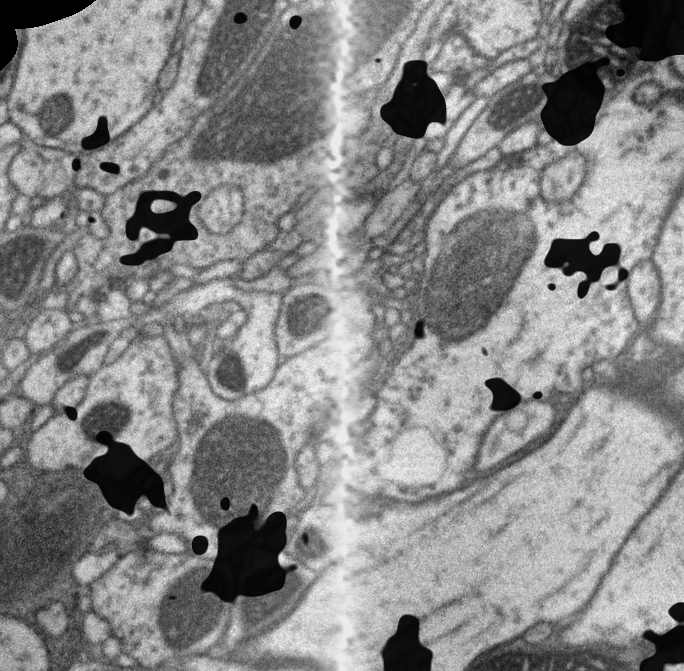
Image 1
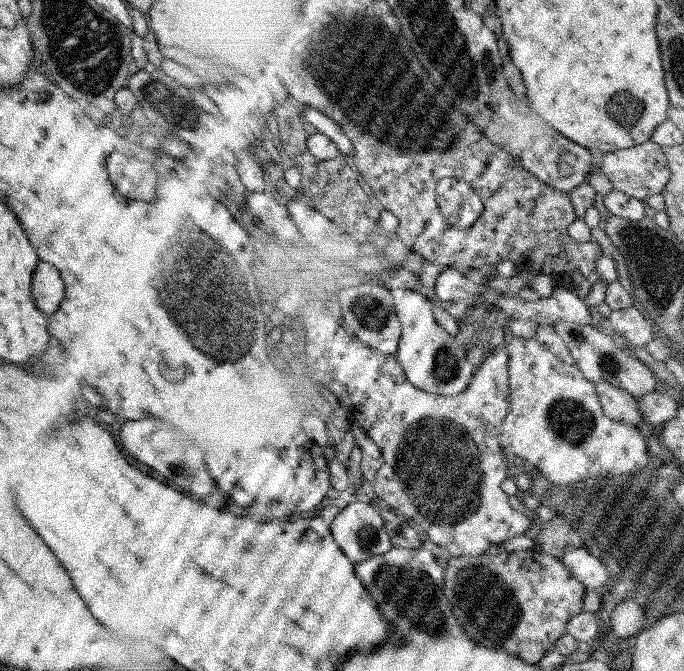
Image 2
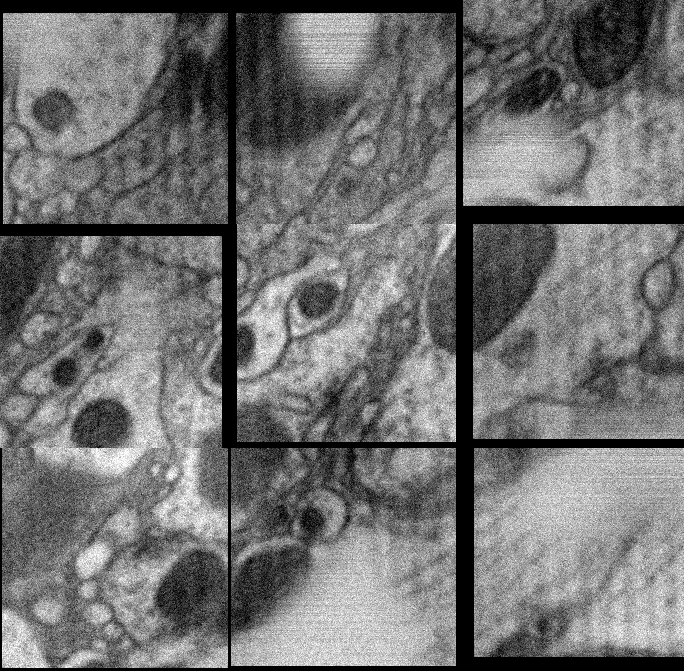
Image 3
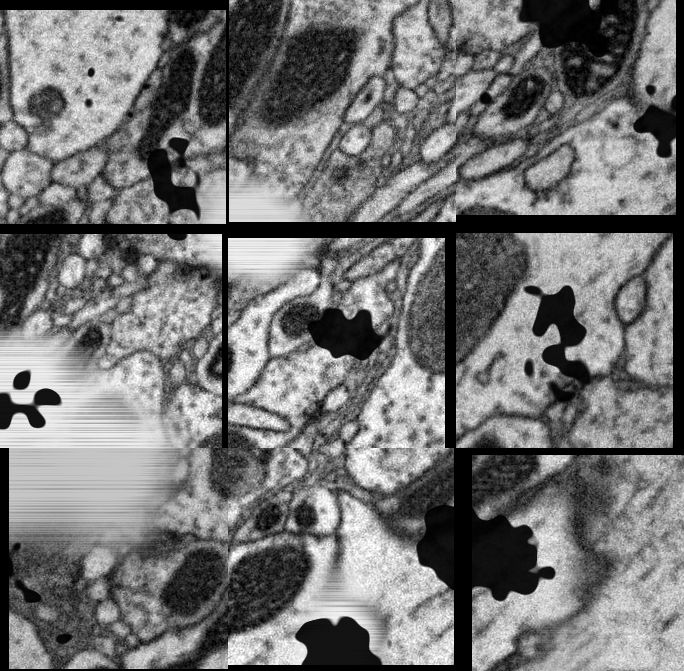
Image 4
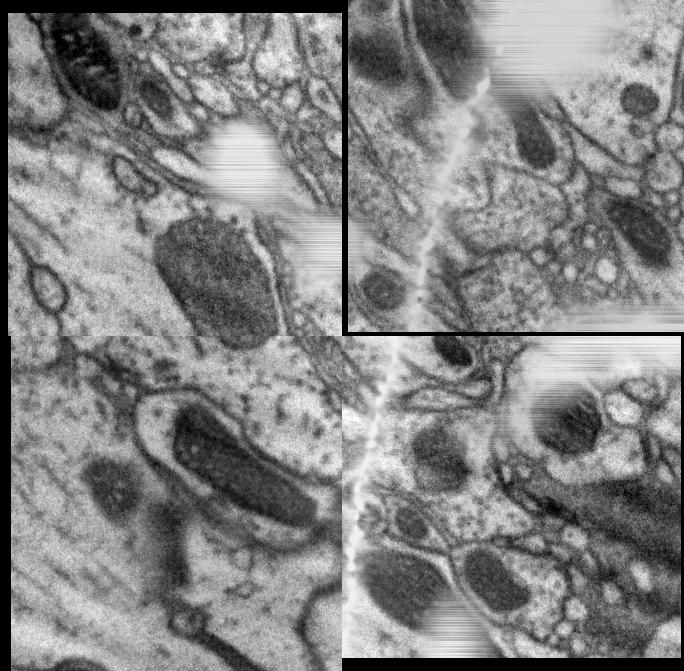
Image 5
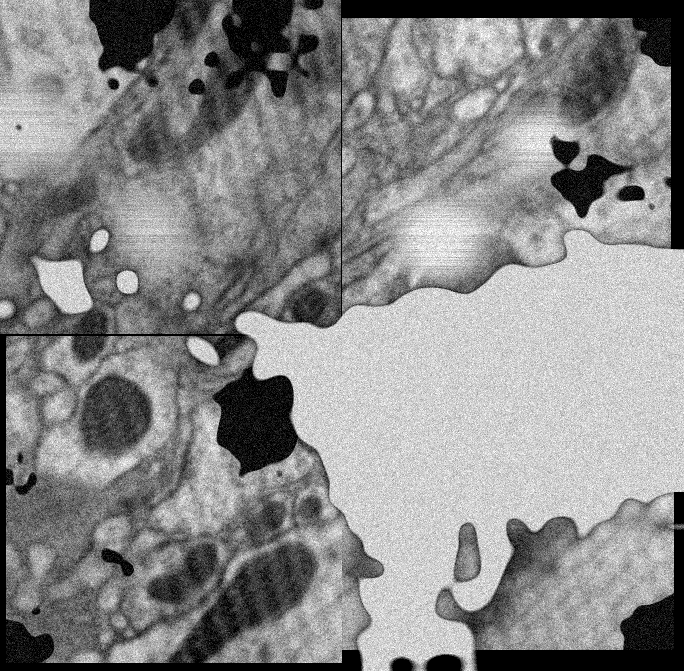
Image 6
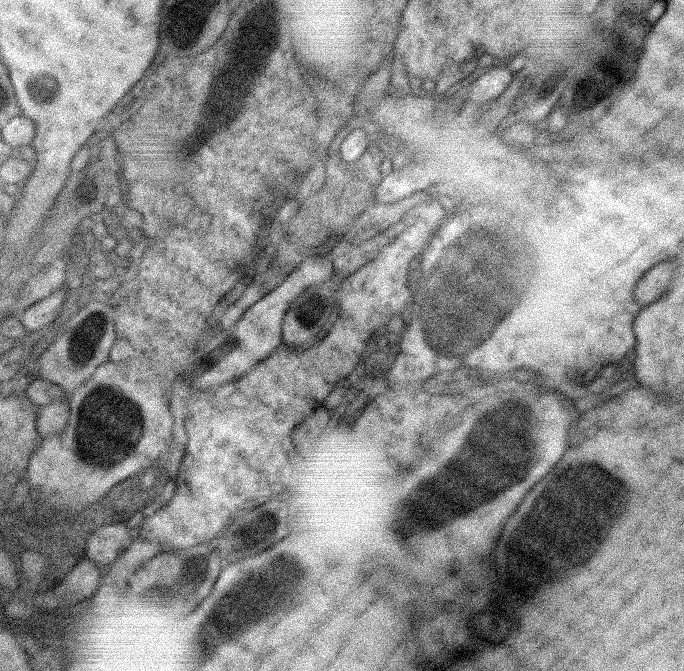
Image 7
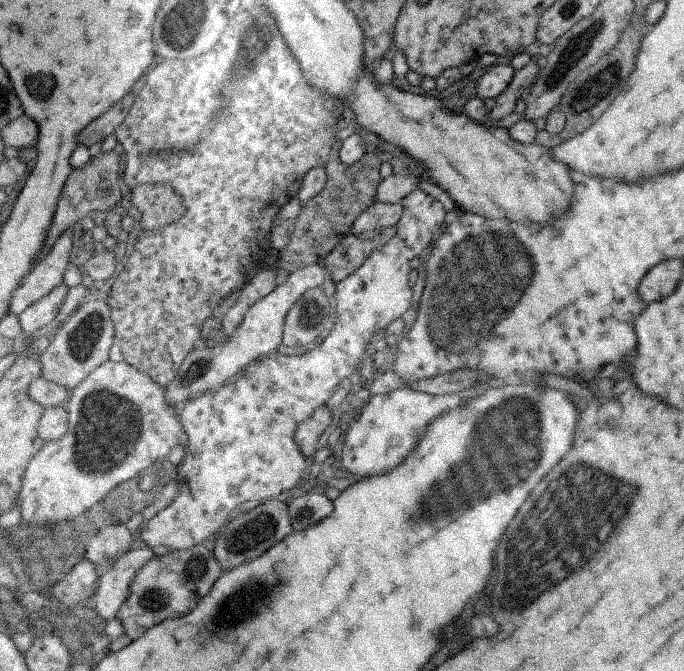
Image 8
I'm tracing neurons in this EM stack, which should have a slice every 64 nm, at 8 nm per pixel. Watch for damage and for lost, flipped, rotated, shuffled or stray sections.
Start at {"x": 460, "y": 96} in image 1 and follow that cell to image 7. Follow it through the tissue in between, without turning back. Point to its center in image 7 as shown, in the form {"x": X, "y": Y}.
{"x": 498, "y": 80}

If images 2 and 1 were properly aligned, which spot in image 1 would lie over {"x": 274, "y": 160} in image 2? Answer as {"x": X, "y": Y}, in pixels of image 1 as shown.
{"x": 403, "y": 141}

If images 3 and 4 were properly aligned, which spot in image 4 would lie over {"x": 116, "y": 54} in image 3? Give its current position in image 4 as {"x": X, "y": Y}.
{"x": 111, "y": 50}

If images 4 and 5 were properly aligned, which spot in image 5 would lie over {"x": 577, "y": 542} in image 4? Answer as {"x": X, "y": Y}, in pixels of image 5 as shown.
{"x": 136, "y": 523}

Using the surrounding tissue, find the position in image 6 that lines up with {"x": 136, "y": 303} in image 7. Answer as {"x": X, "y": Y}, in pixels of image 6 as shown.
{"x": 135, "y": 301}

